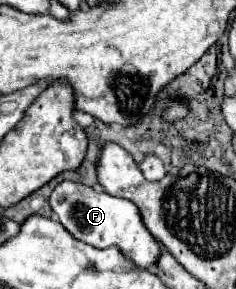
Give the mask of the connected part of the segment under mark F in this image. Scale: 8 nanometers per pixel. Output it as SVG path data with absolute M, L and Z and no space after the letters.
M64 180L54 188L50 196L50 206L56 218L74 238L82 238L82 242L88 242L96 248L118 246L120 252L140 268L156 264L160 256L158 242L156 238L152 238L152 234L148 234L146 226L140 222L140 212L132 202L110 196L106 192L96 192L94 188L80 182Z

